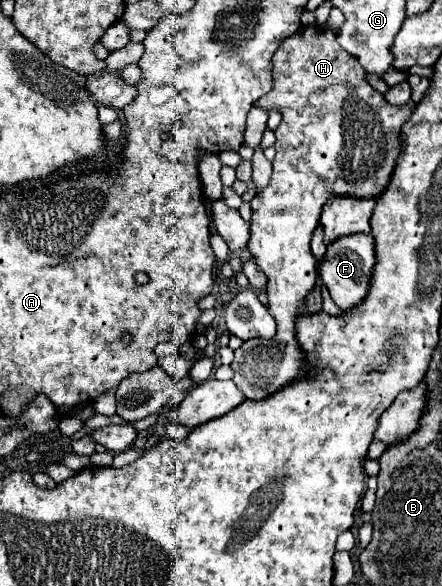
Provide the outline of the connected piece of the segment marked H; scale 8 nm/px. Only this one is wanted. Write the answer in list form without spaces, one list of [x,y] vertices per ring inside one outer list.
[[[302,27],[296,35],[284,39],[272,57],[274,87],[270,93],[258,99],[258,105],[264,109],[280,109],[282,123],[274,131],[276,157],[272,161],[272,179],[266,189],[256,191],[256,197],[250,203],[252,235],[248,243],[252,259],[268,279],[268,311],[276,319],[278,331],[272,339],[246,341],[240,349],[236,349],[236,357],[232,361],[234,383],[248,399],[254,401],[266,399],[268,395],[274,395],[274,391],[282,391],[288,383],[304,379],[312,373],[304,351],[296,343],[296,319],[310,313],[306,309],[306,295],[314,289],[318,279],[316,259],[310,251],[310,239],[318,225],[322,207],[336,195],[352,195],[354,199],[376,199],[382,195],[402,151],[402,123],[408,121],[414,111],[410,105],[390,105],[382,93],[370,87],[364,79],[364,69],[360,63],[356,63],[356,57],[340,49],[332,31],[322,33],[322,39],[324,41],[320,41],[320,27]]]

